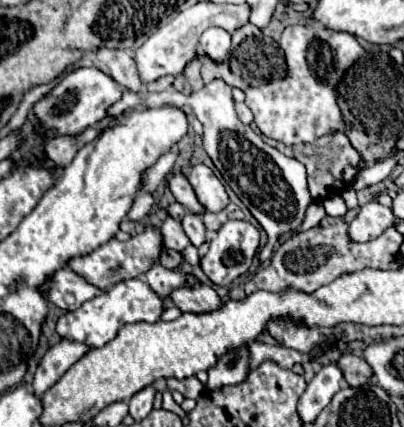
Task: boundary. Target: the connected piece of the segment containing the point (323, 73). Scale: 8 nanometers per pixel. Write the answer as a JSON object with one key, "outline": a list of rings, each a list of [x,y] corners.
{"outline":[[[319,24],[287,26],[279,46],[285,52],[285,76],[245,90],[245,104],[253,112],[259,130],[265,136],[285,144],[315,142],[331,132],[343,132],[337,88],[343,80],[343,68],[351,68],[359,56],[365,56],[365,48],[353,34],[335,32]]]}

